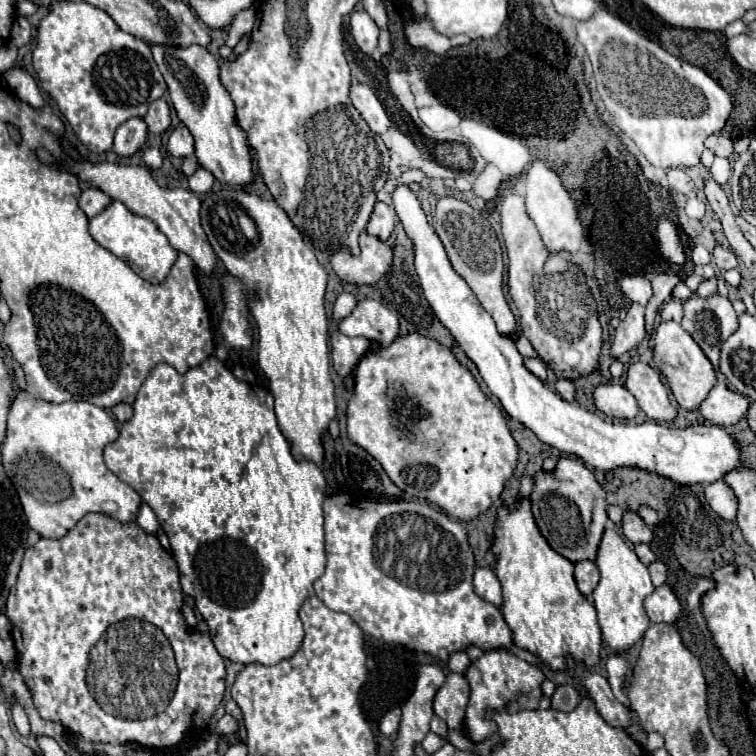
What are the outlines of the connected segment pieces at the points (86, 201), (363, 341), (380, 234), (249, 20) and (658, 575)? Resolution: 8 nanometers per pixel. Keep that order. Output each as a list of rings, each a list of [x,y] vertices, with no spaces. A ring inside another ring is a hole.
[[[88,187],[88,189],[82,191],[82,195],[80,195],[80,199],[78,199],[78,205],[80,205],[80,209],[82,209],[82,211],[88,215],[88,219],[90,219],[90,217],[98,215],[110,201],[112,201],[112,199],[110,199],[104,191],[100,191],[100,189],[96,189],[96,187]]]
[[[340,331],[330,335],[330,351],[332,351],[332,365],[340,377],[348,377],[358,361],[366,355],[370,341],[366,337],[348,337]]]
[[[378,201],[376,207],[374,207],[374,211],[372,211],[372,215],[370,215],[370,221],[368,221],[368,229],[366,231],[370,235],[386,241],[392,235],[396,221],[398,221],[398,217],[396,217],[394,207],[388,205],[388,203],[380,203]]]
[[[256,5],[242,10],[233,20],[228,29],[226,45],[234,48],[244,34],[250,33],[256,19]]]
[[[654,561],[648,569],[650,569],[650,575],[652,575],[652,583],[654,583],[654,587],[660,587],[660,585],[666,583],[666,567],[664,567],[664,563]]]

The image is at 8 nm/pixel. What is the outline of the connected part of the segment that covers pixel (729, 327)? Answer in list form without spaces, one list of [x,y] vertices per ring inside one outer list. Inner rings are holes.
[[[692,295],[684,303],[682,327],[692,335],[692,339],[718,369],[720,345],[736,331],[738,321],[730,299],[720,295],[712,295],[708,299]]]

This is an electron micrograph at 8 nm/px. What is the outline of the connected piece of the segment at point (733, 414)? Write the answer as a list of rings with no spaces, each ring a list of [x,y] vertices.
[[[718,381],[698,411],[714,425],[730,427],[746,415],[748,403],[750,399],[744,393],[730,389],[724,381]]]

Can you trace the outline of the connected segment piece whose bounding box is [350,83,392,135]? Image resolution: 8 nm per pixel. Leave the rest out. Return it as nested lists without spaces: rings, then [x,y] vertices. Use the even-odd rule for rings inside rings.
[[[360,83],[352,85],[350,97],[352,97],[354,107],[360,111],[360,115],[364,117],[364,121],[368,123],[368,127],[376,135],[382,135],[382,133],[386,133],[390,129],[392,121],[386,115],[382,103],[378,101],[378,97],[374,95],[374,91],[368,85],[360,85]]]

